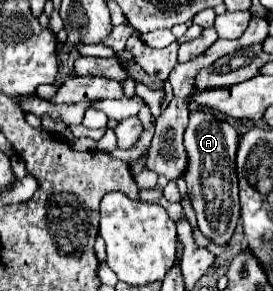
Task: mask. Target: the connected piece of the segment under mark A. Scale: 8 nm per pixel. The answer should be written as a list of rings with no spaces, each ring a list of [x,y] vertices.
[[[198,109],[190,113],[190,123],[184,133],[184,147],[188,153],[184,181],[188,183],[188,195],[196,209],[198,227],[216,245],[224,245],[230,241],[240,215],[238,179],[236,179],[236,165],[234,165],[238,133],[228,121],[214,117],[212,111]]]

